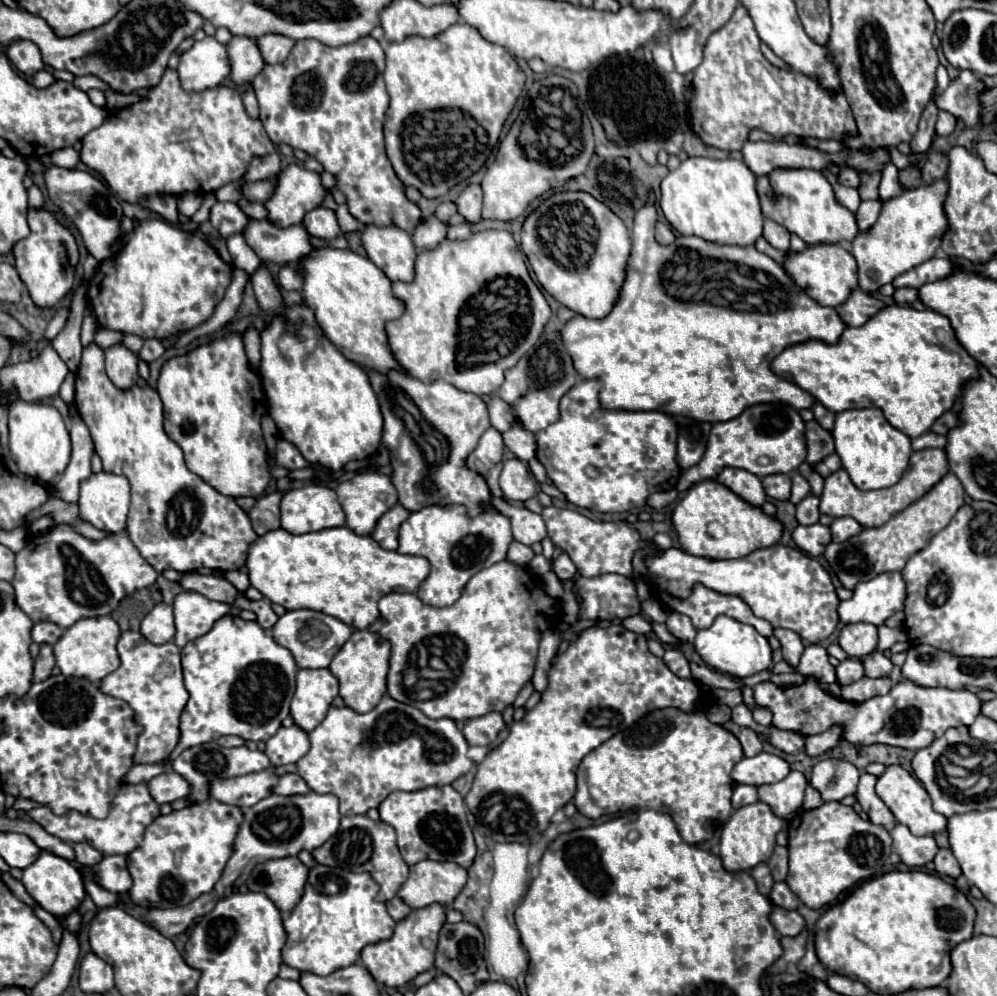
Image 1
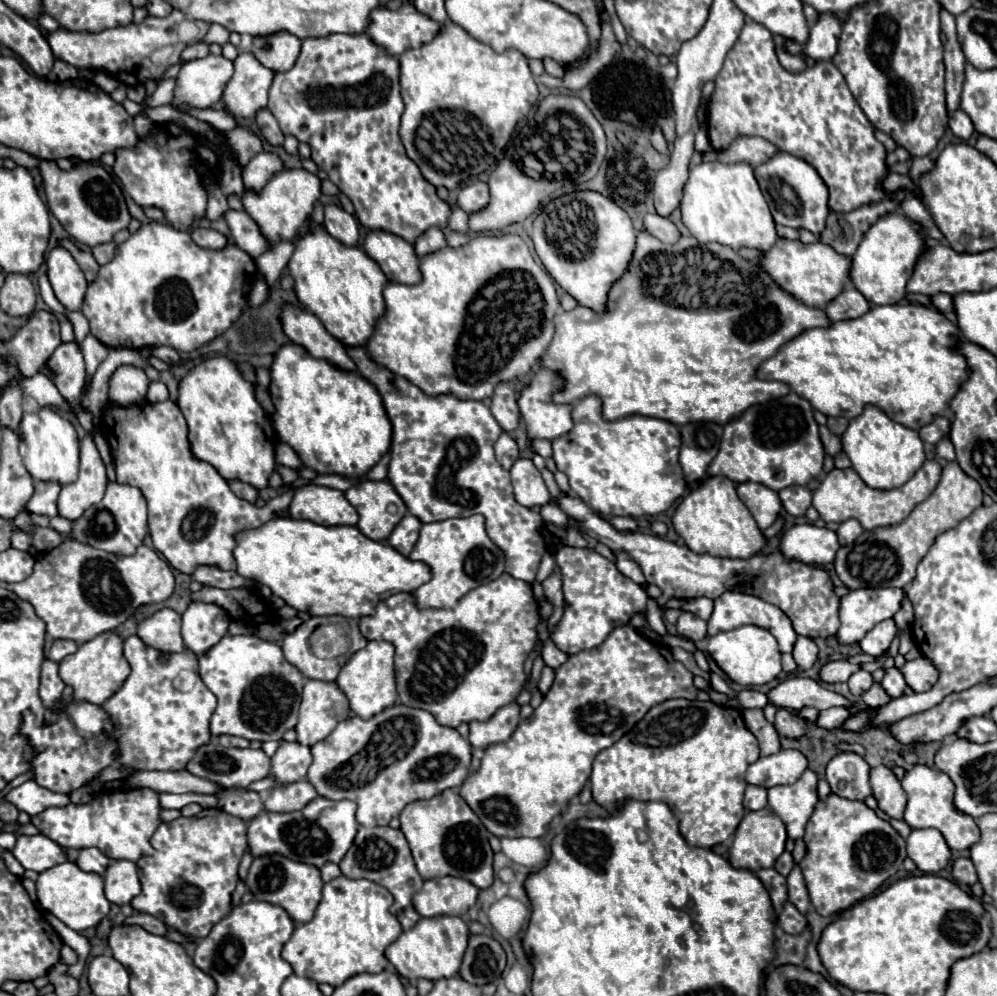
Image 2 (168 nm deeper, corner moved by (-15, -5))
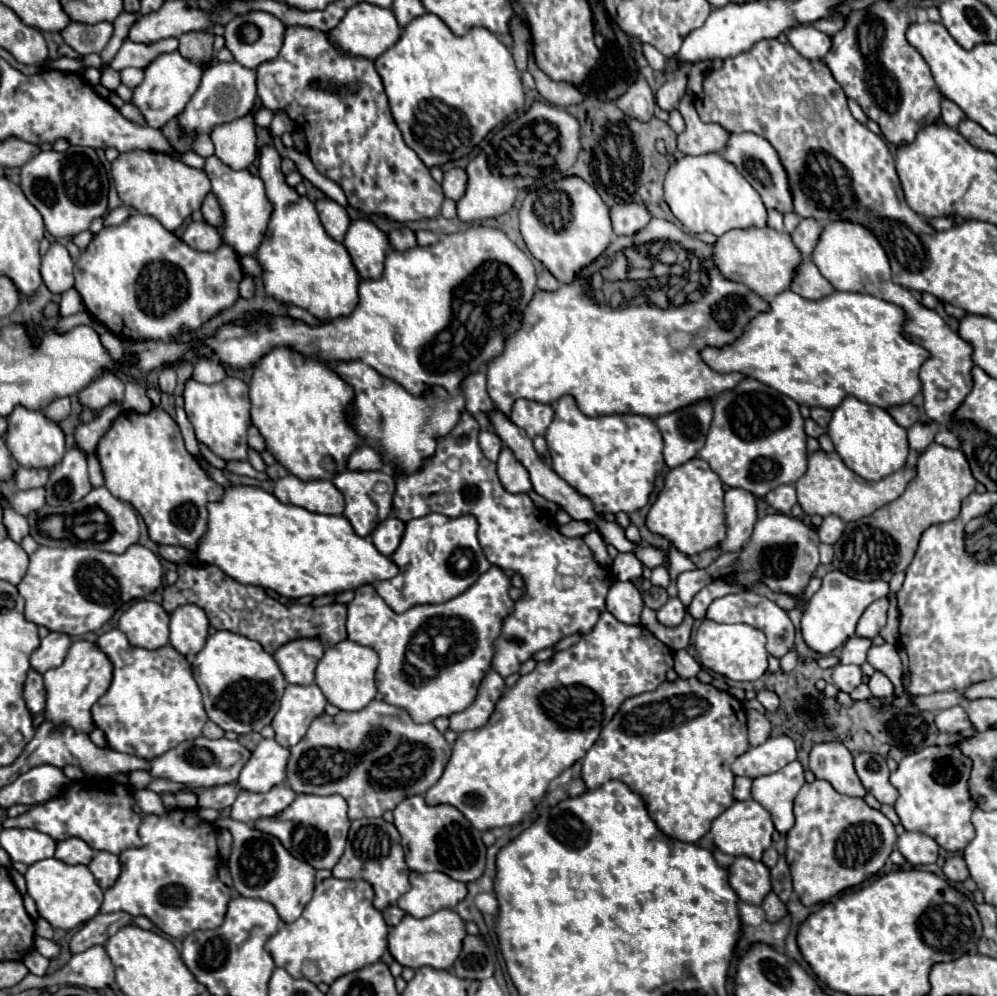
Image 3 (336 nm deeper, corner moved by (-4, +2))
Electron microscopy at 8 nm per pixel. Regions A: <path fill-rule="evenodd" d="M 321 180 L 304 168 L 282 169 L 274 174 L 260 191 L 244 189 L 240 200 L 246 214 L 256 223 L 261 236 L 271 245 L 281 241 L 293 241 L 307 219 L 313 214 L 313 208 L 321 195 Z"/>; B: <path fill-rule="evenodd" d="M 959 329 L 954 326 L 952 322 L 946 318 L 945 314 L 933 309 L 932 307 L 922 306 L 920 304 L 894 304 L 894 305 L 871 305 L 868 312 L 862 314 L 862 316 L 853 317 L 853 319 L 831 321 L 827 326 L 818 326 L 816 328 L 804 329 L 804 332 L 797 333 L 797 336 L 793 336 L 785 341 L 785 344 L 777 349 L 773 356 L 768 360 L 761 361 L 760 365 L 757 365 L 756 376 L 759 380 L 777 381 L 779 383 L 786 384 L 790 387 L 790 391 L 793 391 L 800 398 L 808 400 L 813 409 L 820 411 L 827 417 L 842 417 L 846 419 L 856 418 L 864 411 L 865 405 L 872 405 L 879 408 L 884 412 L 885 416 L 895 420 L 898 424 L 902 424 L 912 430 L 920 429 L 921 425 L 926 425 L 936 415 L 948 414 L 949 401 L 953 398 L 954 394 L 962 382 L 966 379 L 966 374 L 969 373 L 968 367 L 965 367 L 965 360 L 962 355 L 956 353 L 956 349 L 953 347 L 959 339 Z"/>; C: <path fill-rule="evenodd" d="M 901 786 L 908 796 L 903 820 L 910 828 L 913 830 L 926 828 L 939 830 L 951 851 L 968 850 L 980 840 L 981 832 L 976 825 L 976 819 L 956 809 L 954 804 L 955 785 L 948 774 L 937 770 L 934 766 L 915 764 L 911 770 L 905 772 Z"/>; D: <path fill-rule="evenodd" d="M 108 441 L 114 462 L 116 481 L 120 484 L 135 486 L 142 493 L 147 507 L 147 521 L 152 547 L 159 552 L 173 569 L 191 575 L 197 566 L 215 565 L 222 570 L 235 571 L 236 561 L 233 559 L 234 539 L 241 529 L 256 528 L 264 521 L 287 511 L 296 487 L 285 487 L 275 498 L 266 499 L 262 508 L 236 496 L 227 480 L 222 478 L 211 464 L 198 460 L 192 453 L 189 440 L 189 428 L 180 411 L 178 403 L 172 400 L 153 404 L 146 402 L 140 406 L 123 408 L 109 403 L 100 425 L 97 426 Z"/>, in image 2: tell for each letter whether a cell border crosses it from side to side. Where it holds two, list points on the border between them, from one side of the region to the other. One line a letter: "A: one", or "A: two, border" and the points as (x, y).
A: one
B: one
C: one
D: one

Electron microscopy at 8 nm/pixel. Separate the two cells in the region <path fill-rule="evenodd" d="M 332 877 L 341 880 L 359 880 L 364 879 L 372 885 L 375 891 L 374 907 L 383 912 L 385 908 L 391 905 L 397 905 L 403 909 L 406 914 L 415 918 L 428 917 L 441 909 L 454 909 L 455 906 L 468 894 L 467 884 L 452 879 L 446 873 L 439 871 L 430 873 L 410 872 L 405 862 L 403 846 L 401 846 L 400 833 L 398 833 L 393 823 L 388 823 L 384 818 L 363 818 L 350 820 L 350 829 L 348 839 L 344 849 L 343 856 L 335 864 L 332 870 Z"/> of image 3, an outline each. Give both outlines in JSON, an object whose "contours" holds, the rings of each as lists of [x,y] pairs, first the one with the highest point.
{"contours":[[[[384,818],[350,820],[344,853],[333,867],[332,877],[368,881],[375,891],[374,907],[383,912],[385,908],[397,904],[399,897],[409,891],[409,874],[400,833],[393,823],[388,823]]],[[[439,871],[410,872],[410,888],[396,904],[415,918],[428,917],[441,909],[454,909],[468,894],[467,884]]]]}

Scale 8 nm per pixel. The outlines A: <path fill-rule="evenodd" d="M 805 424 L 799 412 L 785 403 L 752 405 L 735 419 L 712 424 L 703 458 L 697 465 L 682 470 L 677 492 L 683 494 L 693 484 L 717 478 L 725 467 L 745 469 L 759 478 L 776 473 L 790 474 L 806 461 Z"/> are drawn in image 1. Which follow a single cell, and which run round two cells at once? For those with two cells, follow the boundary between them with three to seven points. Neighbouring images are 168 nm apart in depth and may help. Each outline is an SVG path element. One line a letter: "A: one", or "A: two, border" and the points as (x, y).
A: one

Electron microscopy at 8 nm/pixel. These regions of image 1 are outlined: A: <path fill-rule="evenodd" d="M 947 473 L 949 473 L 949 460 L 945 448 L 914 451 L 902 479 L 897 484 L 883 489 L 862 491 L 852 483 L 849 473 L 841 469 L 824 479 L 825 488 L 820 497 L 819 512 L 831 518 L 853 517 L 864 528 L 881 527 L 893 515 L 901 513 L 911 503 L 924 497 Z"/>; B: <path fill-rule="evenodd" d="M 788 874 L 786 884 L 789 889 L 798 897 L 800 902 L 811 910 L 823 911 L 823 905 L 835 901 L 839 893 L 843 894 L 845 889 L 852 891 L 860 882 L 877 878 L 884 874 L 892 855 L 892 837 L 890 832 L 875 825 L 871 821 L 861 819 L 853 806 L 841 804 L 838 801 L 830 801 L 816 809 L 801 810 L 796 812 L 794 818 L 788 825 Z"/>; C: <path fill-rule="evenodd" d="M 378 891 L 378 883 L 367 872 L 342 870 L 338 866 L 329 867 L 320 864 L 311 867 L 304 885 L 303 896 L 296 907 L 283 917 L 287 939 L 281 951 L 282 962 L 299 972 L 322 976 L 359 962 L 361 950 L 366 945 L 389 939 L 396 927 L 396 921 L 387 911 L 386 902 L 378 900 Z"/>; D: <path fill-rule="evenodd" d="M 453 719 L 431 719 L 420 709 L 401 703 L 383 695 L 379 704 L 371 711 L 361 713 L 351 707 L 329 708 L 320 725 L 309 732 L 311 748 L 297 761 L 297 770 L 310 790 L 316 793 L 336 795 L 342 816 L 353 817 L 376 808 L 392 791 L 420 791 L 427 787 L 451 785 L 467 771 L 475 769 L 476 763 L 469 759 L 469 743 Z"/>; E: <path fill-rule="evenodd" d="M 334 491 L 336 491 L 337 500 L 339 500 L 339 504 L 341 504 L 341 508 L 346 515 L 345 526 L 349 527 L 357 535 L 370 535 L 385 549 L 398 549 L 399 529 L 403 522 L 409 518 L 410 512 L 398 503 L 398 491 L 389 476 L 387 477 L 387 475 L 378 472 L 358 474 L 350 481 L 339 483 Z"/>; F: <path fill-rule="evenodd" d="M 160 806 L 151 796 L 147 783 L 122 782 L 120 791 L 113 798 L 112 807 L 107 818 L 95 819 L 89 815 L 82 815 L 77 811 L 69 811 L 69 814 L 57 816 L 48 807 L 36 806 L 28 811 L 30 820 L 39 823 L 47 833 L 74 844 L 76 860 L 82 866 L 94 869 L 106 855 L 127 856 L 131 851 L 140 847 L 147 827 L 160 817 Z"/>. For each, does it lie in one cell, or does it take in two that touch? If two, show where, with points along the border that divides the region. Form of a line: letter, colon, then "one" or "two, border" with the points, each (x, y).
A: one
B: one
C: one
D: one
E: two, border (397, 501), (376, 521), (371, 534)
F: two, border (74, 844), (81, 841), (88, 842), (104, 855)

